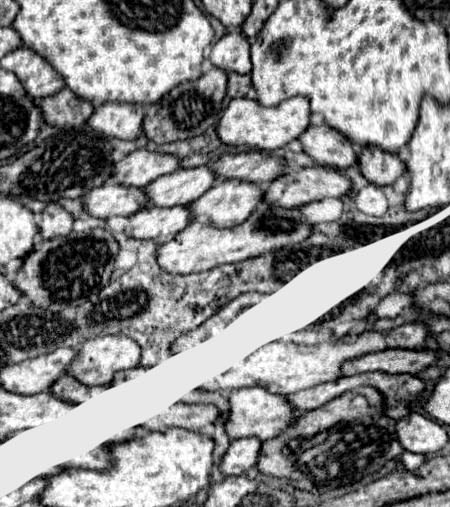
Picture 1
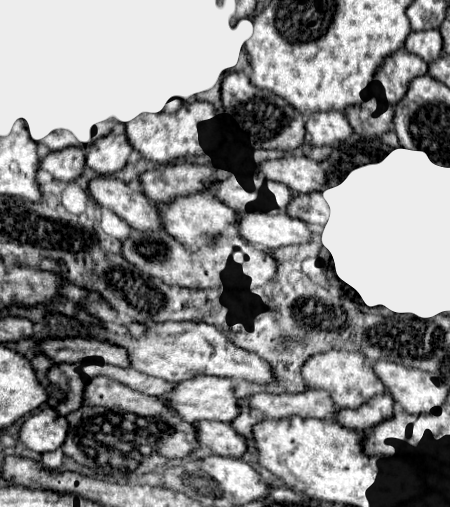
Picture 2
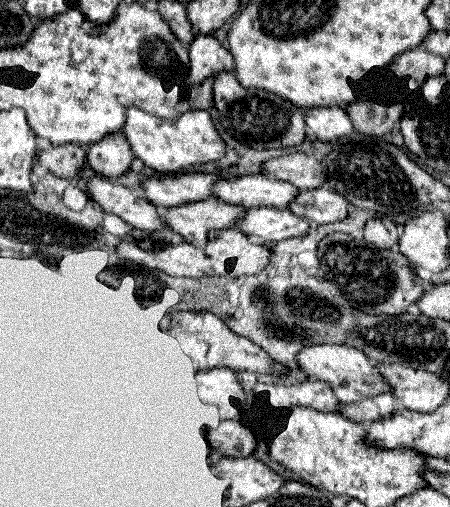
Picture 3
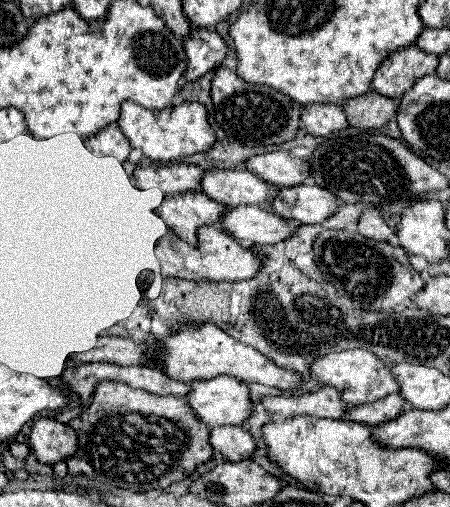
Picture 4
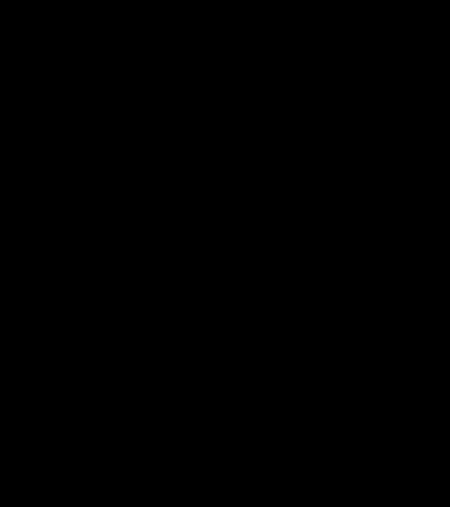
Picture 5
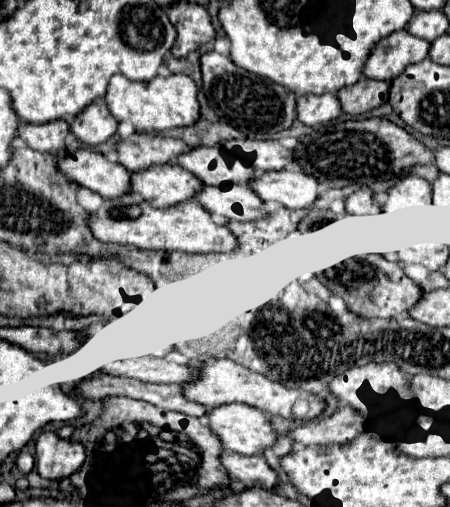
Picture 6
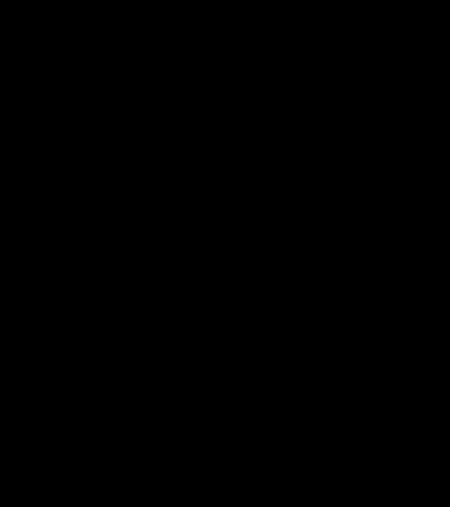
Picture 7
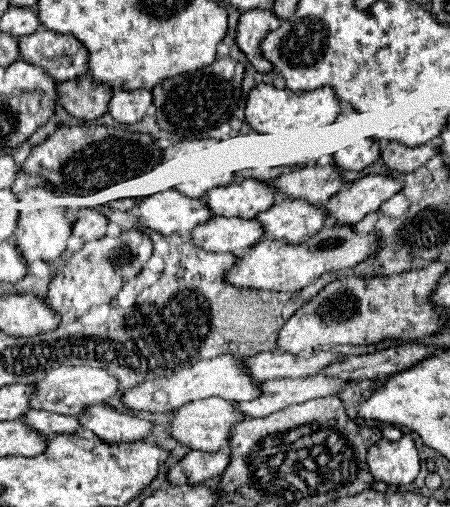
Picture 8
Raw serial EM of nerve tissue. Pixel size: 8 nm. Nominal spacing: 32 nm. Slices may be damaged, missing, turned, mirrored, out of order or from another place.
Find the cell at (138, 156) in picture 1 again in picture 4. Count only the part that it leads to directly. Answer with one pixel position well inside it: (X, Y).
(281, 167)

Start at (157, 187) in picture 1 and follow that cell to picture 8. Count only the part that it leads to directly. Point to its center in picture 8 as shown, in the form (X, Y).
(243, 199)

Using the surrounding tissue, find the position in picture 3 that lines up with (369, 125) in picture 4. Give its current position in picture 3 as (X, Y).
(372, 130)

